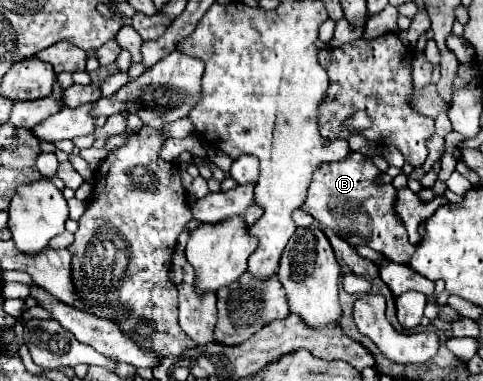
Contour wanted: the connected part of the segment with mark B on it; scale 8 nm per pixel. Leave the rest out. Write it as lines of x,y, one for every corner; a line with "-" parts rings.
351,152
341,162
331,162
319,166
313,174
313,182
309,186
309,196
301,210
311,214
317,222
331,228
337,236
341,236
349,244
365,244
387,258
399,264
405,264
405,254
413,254
413,246
407,240
405,228
401,220
393,214
393,194
395,188
391,184
377,186
375,176
379,170
373,166
371,158

